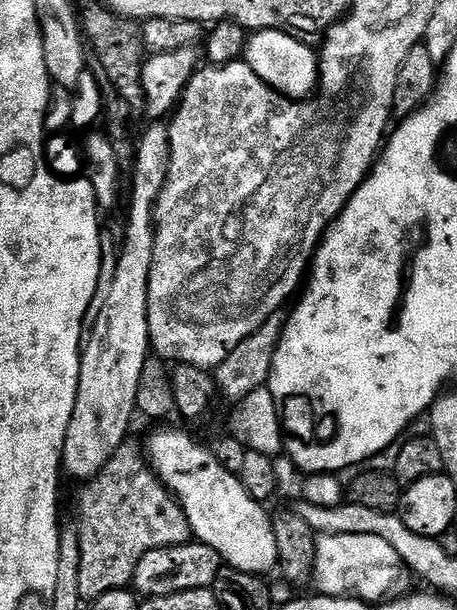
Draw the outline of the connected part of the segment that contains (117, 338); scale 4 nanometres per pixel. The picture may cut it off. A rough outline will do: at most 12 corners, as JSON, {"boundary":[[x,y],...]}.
{"boundary":[[169,128],[135,148],[115,278],[81,349],[63,442],[88,482],[122,444],[151,358],[153,211]]}

